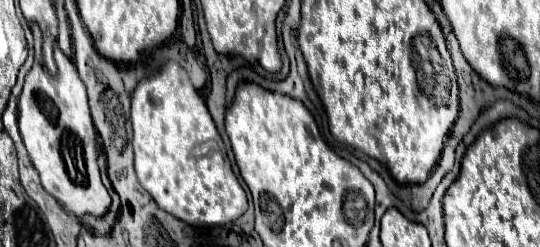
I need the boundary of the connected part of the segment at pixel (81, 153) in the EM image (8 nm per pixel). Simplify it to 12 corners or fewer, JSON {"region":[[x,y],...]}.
{"region":[[42,36],[18,100],[40,184],[76,216],[104,216],[96,128],[70,58],[50,76]]}

